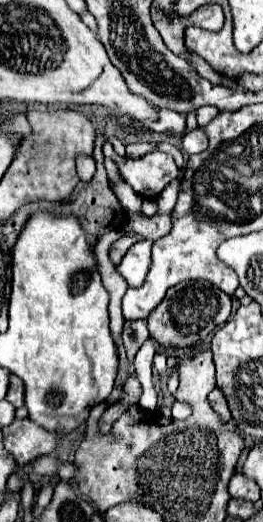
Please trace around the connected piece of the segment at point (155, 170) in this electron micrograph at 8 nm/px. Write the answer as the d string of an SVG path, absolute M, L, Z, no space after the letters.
M108 141L102 147L104 157L112 159L118 167L120 177L142 197L160 195L160 191L178 177L178 167L174 157L168 153L148 153L140 159L120 157Z

